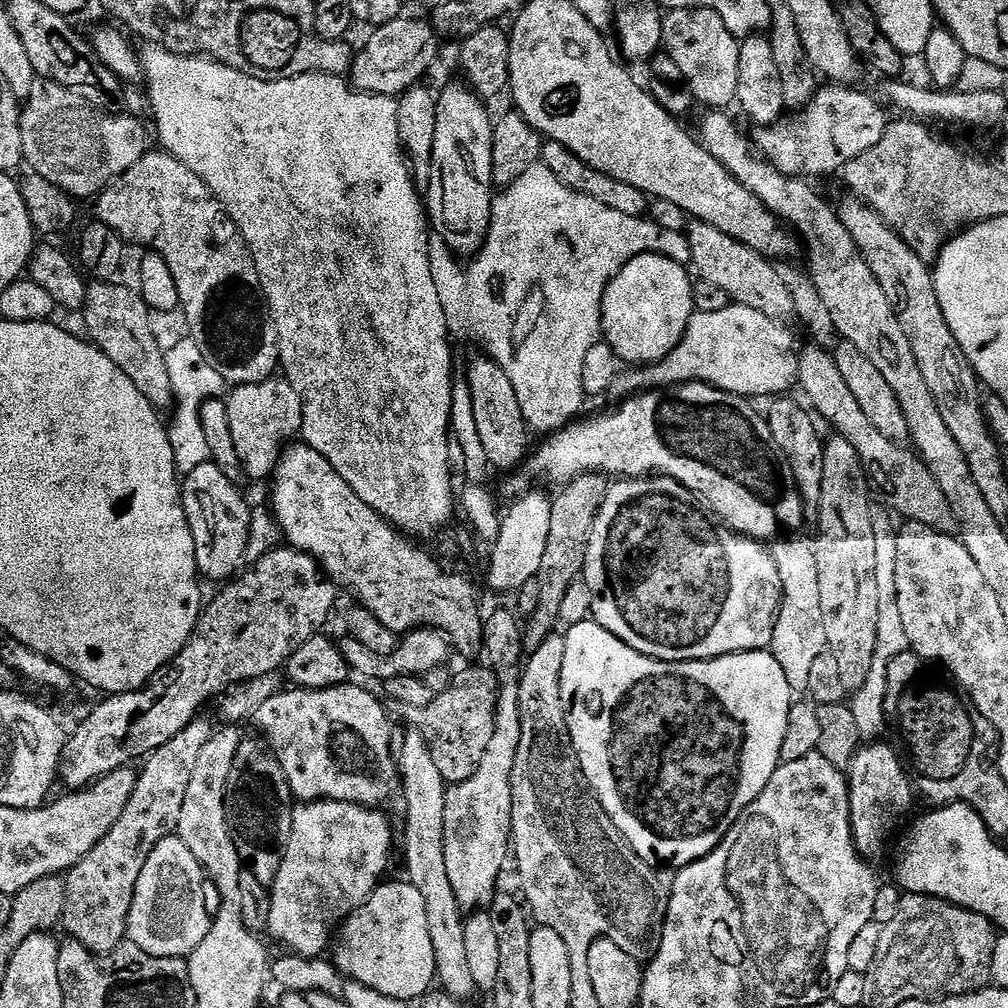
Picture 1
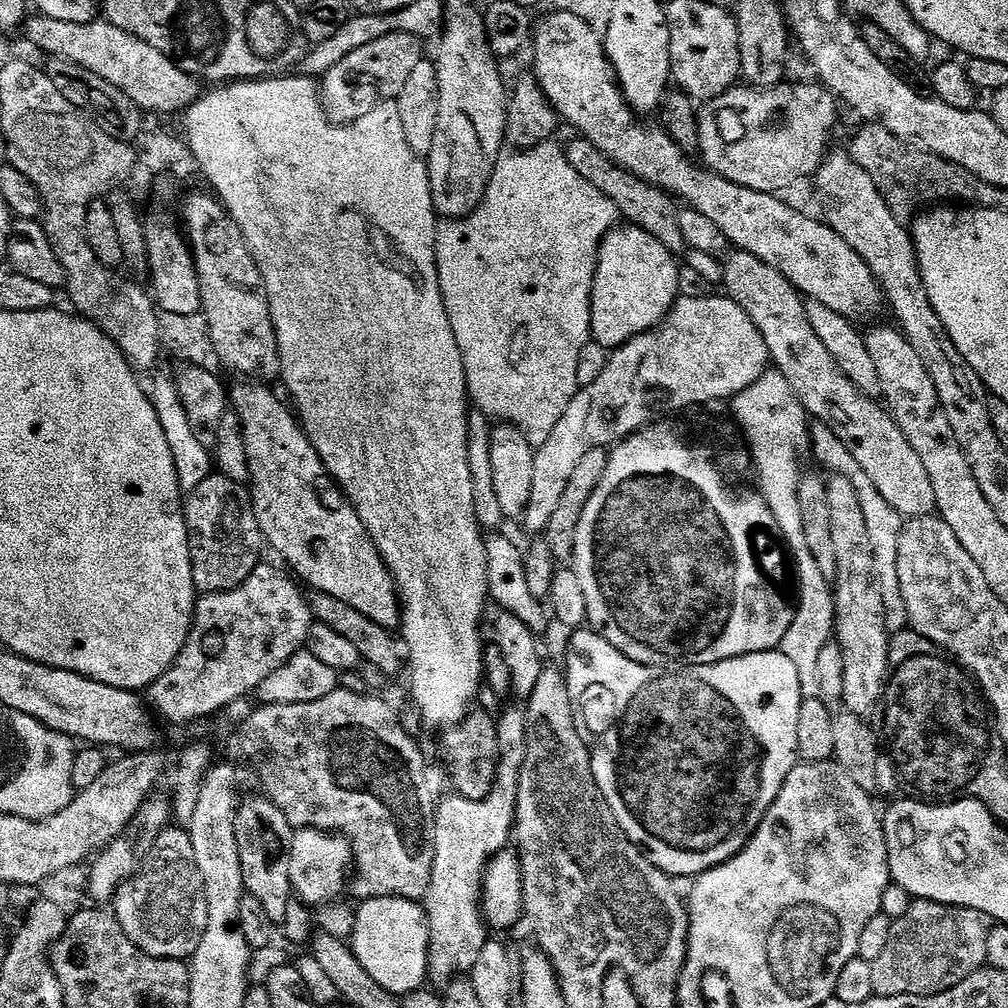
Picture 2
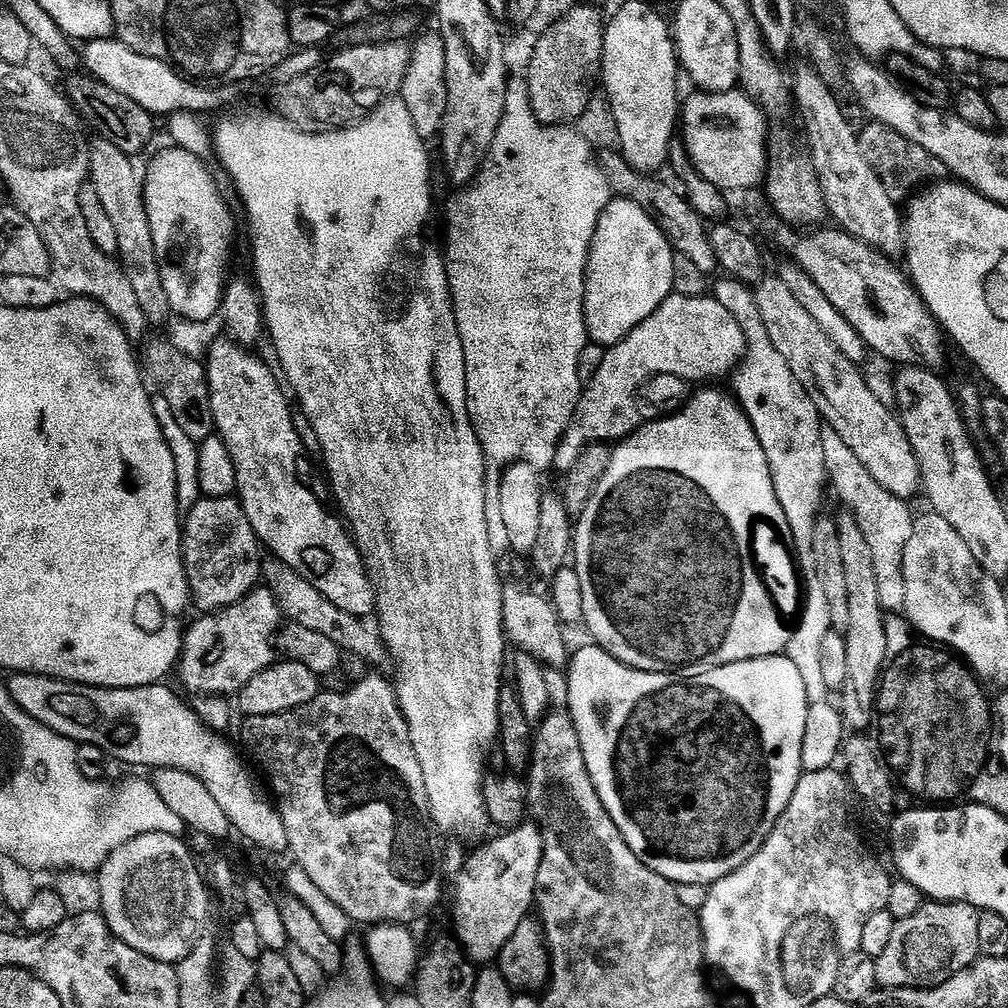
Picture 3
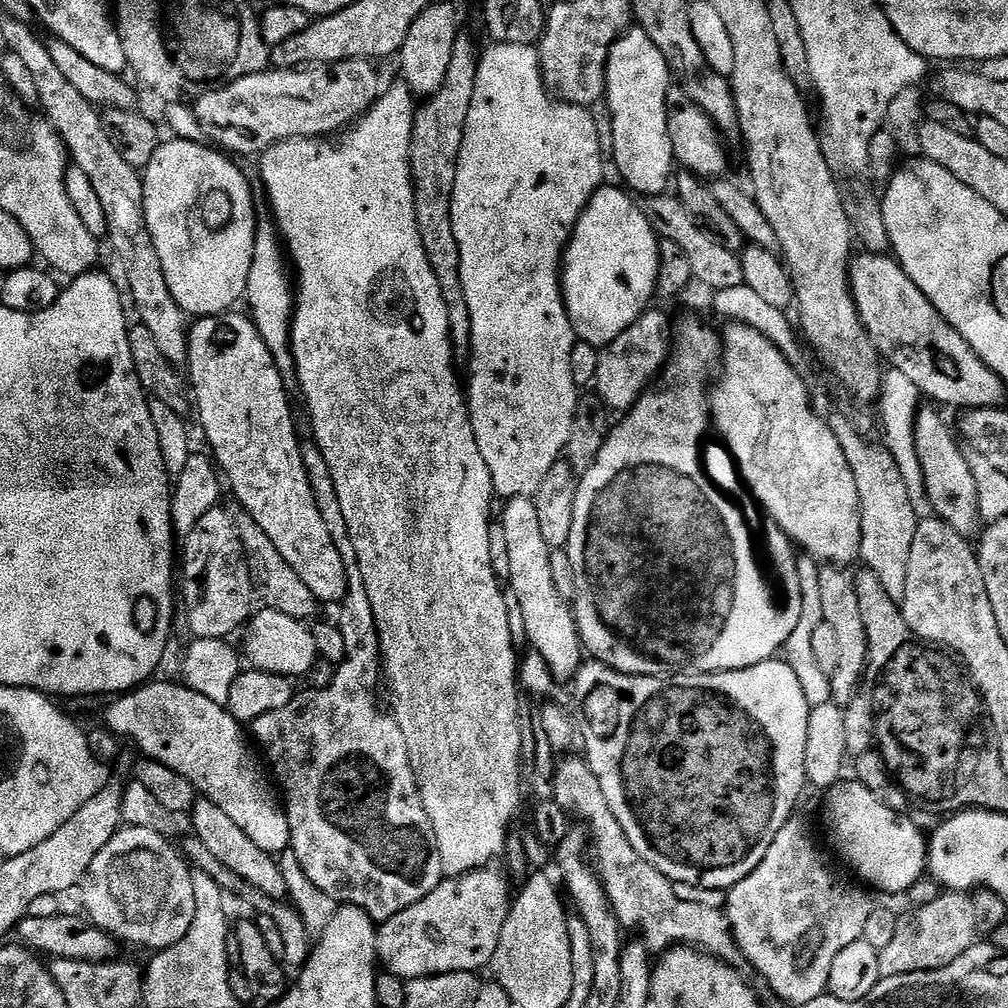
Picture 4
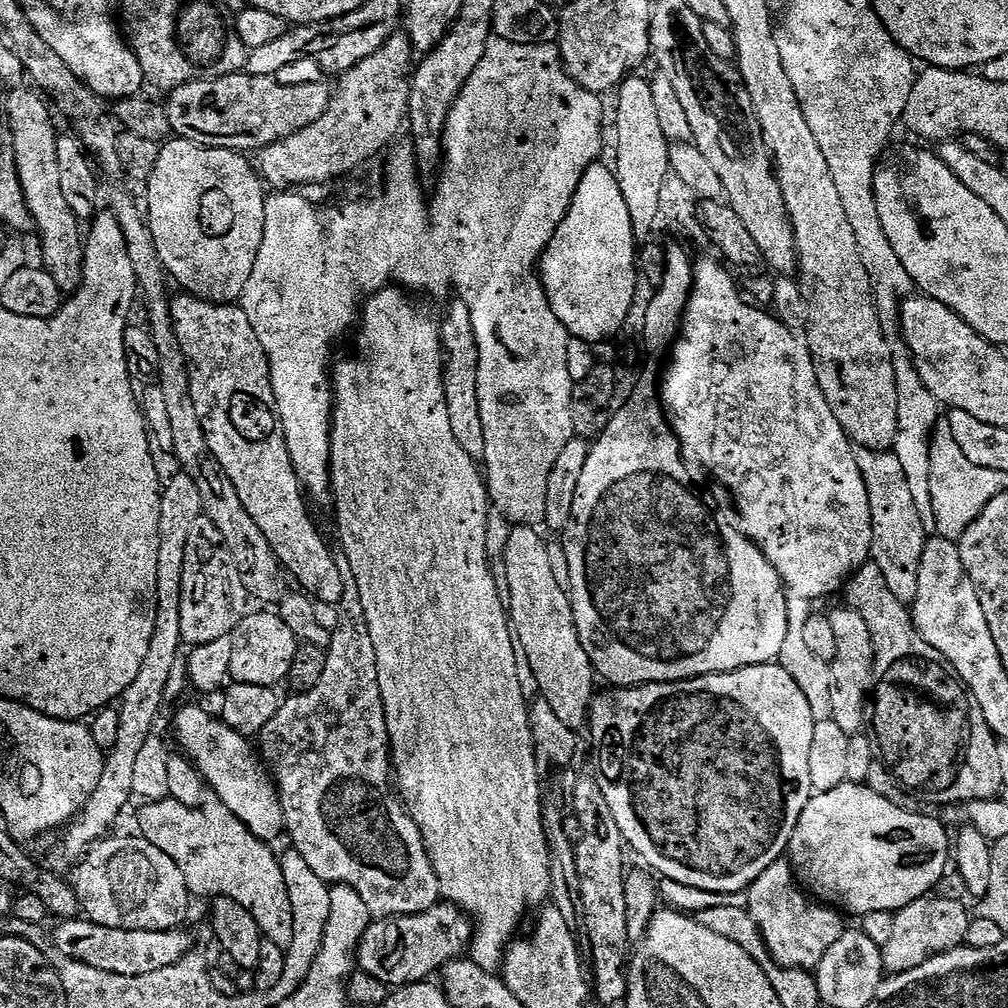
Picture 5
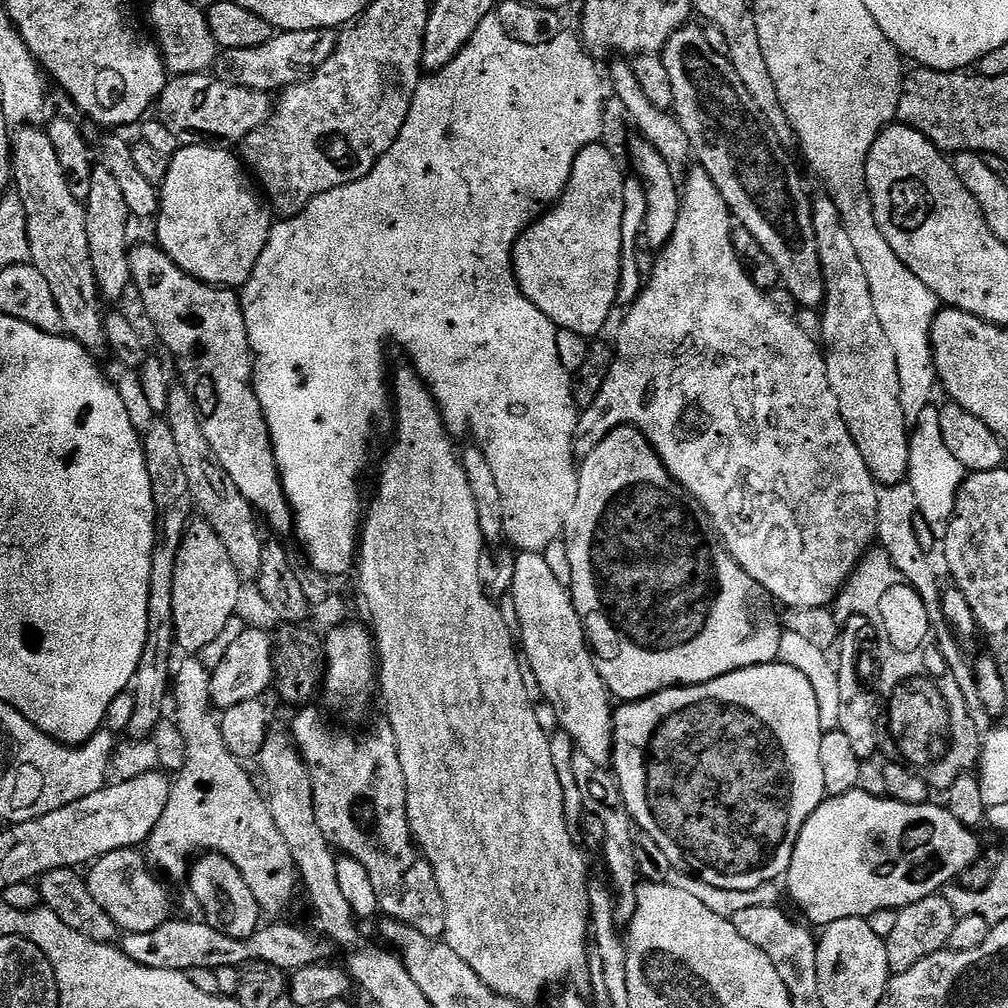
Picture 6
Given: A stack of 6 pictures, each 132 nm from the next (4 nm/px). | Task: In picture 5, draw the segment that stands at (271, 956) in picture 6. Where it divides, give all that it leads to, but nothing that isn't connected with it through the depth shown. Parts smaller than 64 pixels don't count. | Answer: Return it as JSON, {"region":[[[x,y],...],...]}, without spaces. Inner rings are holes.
{"region":[[[441,902],[430,910],[419,912],[416,915],[387,916],[375,919],[366,930],[366,934],[362,934],[360,945],[356,947],[354,953],[354,960],[359,971],[373,975],[390,988],[423,983],[431,977],[430,974],[441,971],[450,961],[459,959],[469,949],[473,931],[474,925],[467,913],[461,911],[455,904]],[[87,918],[61,920],[55,926],[56,933],[53,931],[50,936],[55,951],[110,974],[154,974],[154,970],[174,966],[194,948],[192,936],[184,926],[170,930],[114,930],[114,926],[95,924]]]}

